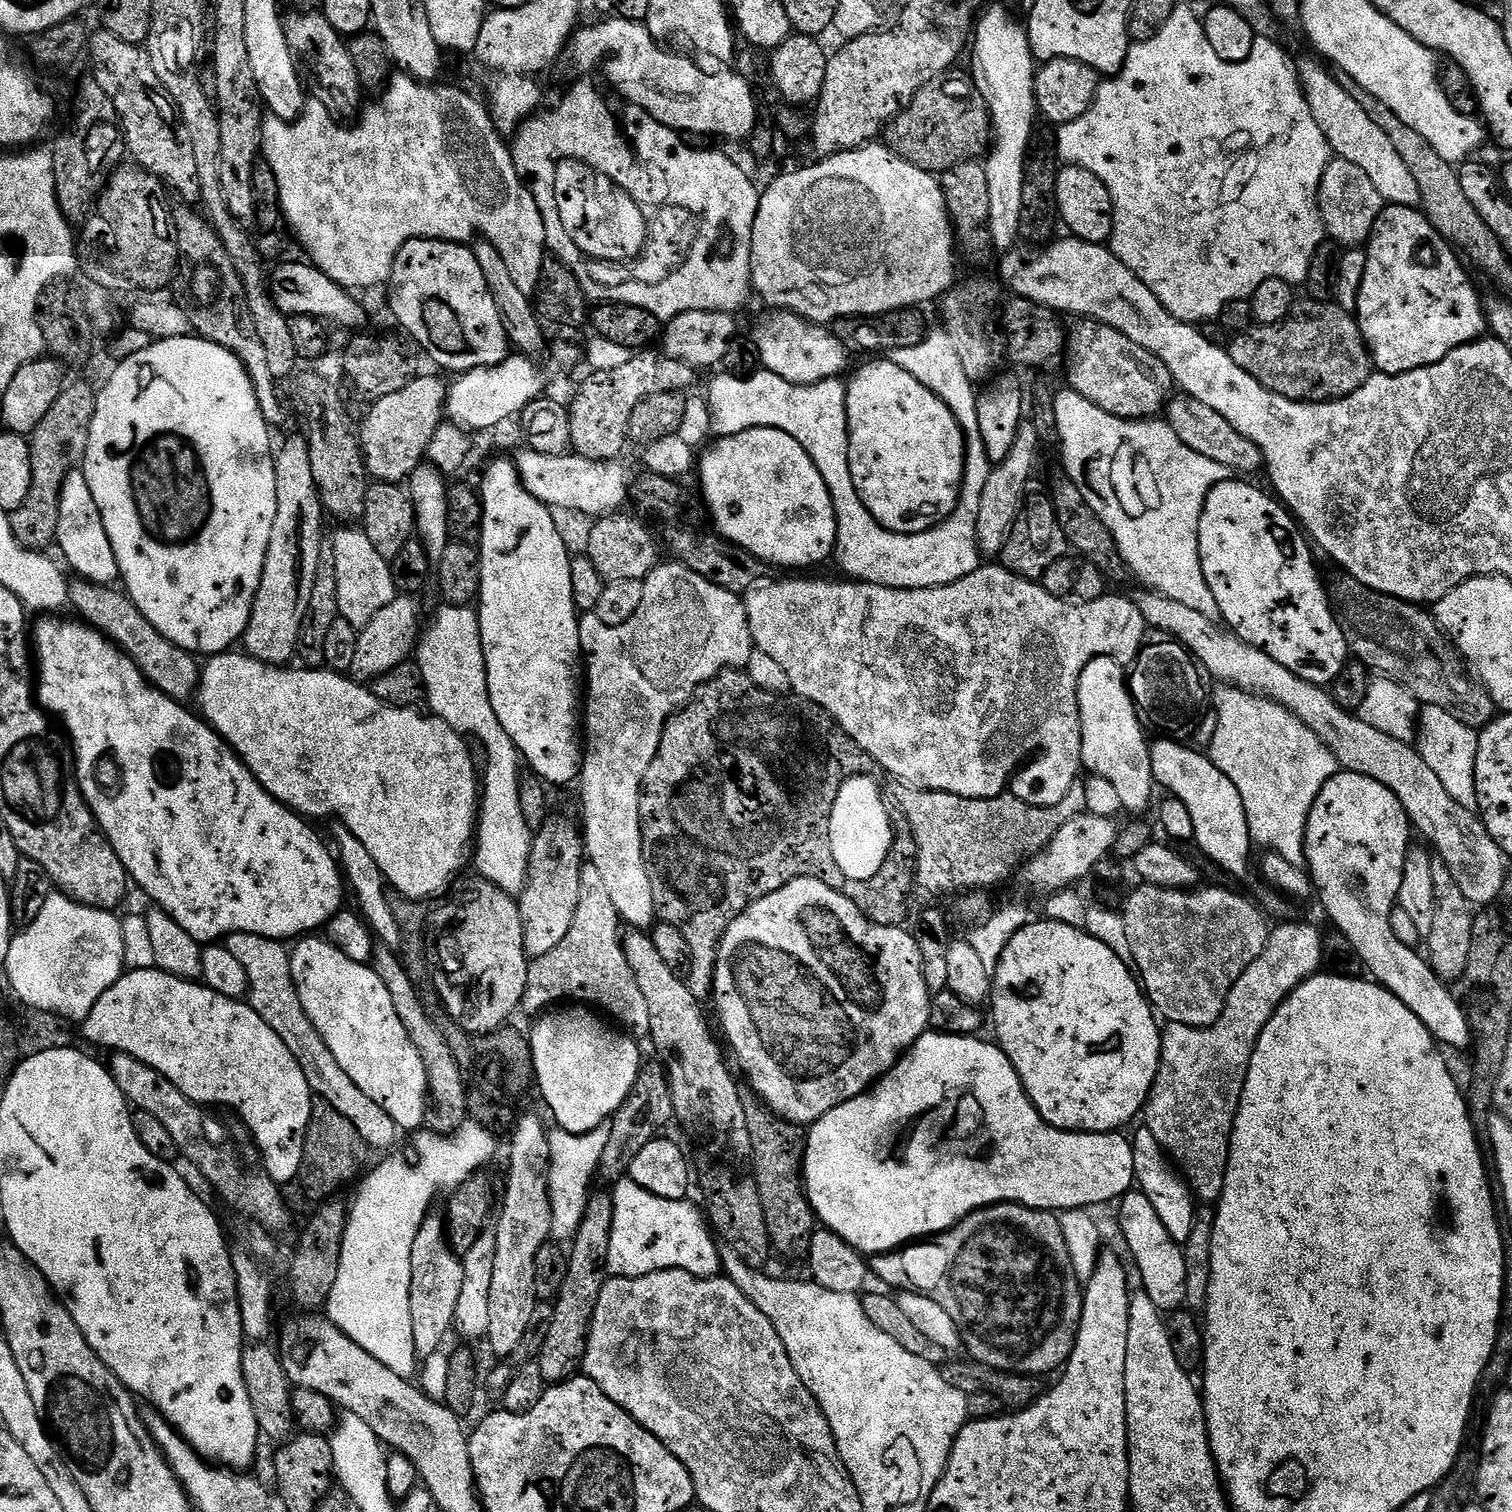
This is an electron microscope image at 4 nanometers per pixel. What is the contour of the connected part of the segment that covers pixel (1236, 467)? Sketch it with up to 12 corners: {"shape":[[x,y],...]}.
{"shape":[[1173,395],[1166,423],[1229,473],[1264,468],[1262,450],[1218,410]]}

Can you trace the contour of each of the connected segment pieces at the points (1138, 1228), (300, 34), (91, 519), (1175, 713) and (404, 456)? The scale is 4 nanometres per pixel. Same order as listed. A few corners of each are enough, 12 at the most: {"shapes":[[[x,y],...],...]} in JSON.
{"shapes":[[[1139,1190],[1118,1201],[1142,1291],[1185,1303],[1186,1258]],[[323,11],[283,17],[286,42],[337,118],[361,111],[345,37]],[[83,471],[62,486],[56,544],[79,579],[120,580]],[[1145,643],[1127,677],[1168,738],[1199,726],[1208,692],[1187,648]],[[413,375],[358,428],[369,477],[400,484],[445,423],[449,385]]]}

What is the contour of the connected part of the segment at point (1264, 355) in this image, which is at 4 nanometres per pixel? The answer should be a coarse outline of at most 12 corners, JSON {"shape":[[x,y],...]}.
{"shape":[[1297,299],[1280,324],[1231,337],[1257,382],[1361,380],[1360,321]]}

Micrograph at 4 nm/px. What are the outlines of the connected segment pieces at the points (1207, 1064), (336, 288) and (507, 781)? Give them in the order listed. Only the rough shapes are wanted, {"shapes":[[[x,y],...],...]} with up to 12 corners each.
{"shapes":[[[1280,922],[1211,1028],[1165,1023],[1142,1113],[1176,1165],[1231,1140],[1254,1046],[1321,971]],[[311,262],[270,276],[287,316],[360,330],[364,308]],[[440,606],[414,663],[431,715],[488,755],[474,864],[513,894],[534,833],[486,682],[480,613]]]}

